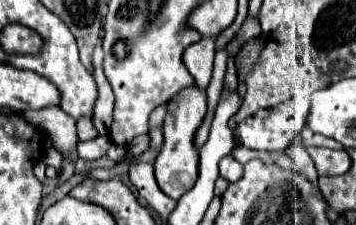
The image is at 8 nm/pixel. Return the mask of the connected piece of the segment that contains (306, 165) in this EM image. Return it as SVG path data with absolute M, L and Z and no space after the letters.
M291 145L291 147L287 149L287 153L289 153L291 159L295 161L295 165L297 165L305 175L309 175L309 179L317 181L319 173L317 173L317 169L315 169L315 163L313 163L313 159L309 157L309 153L307 153L305 149L301 149L301 145Z

